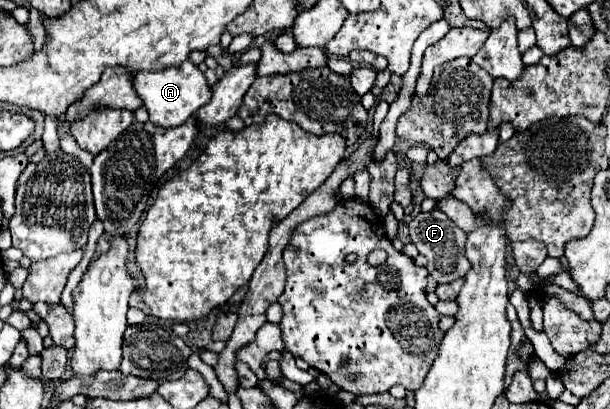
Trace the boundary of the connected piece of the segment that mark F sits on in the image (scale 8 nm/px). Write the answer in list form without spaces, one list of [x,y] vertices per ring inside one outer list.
[[[431,210],[431,212],[419,212],[413,222],[409,224],[409,232],[411,232],[411,240],[413,244],[417,246],[419,254],[423,254],[429,264],[427,264],[427,270],[429,270],[429,276],[443,284],[443,282],[453,282],[457,278],[463,278],[469,270],[471,270],[471,264],[465,256],[465,232],[459,230],[455,226],[455,222],[441,210]]]

